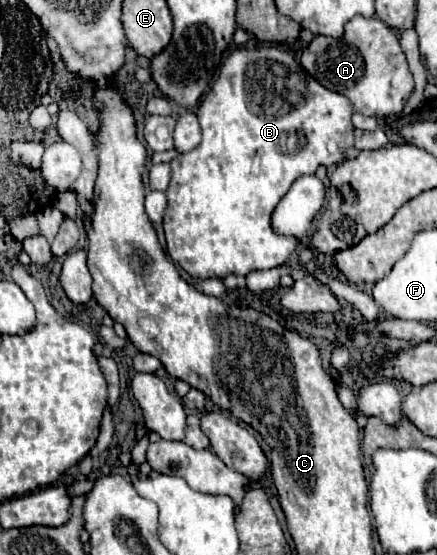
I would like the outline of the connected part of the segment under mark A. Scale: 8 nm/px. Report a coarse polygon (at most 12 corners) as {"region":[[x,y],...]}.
{"region":[[352,18],[300,64],[362,116],[394,116],[414,90],[396,32]]}

